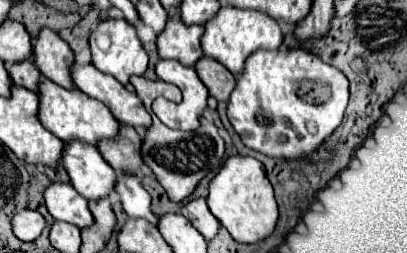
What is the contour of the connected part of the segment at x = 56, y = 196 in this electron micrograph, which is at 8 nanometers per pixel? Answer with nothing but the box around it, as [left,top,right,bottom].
[42,183,94,229]

